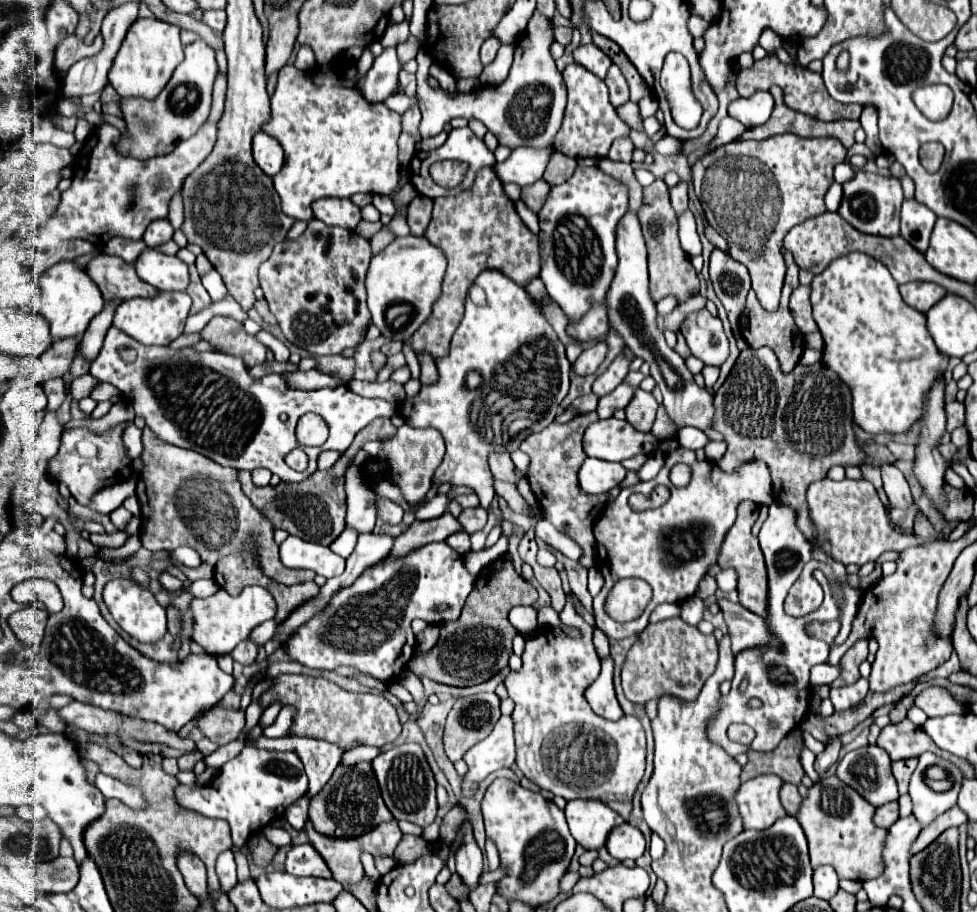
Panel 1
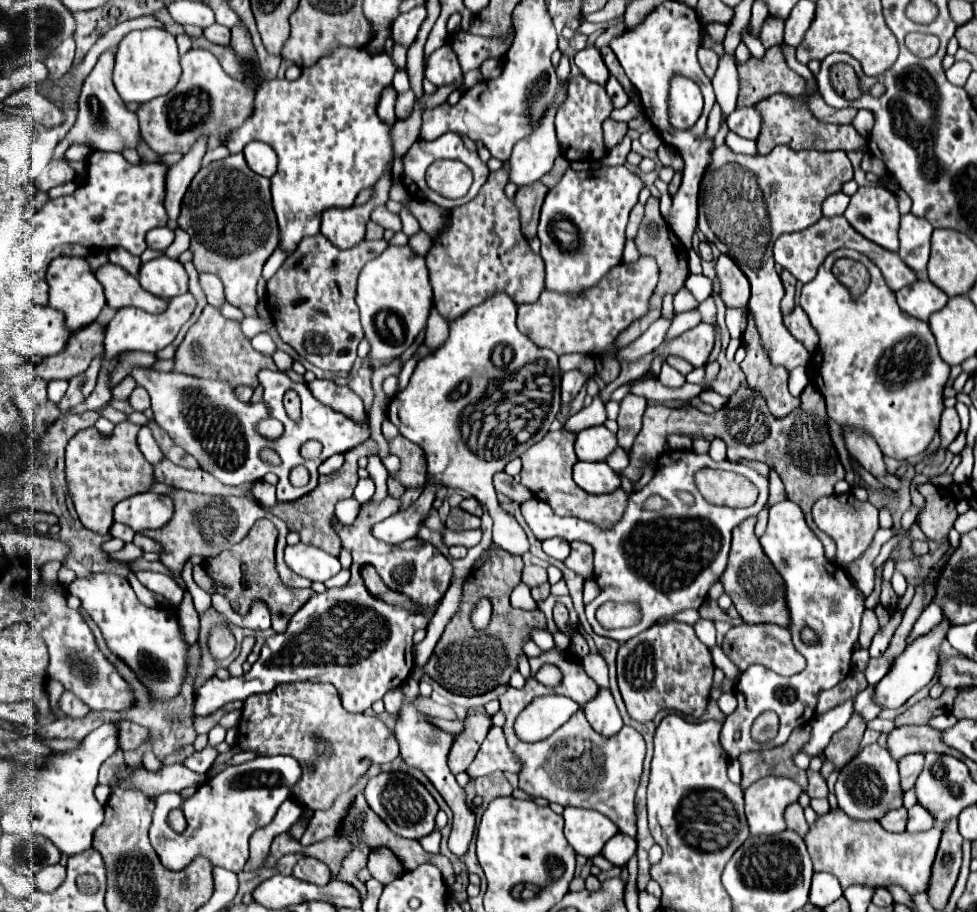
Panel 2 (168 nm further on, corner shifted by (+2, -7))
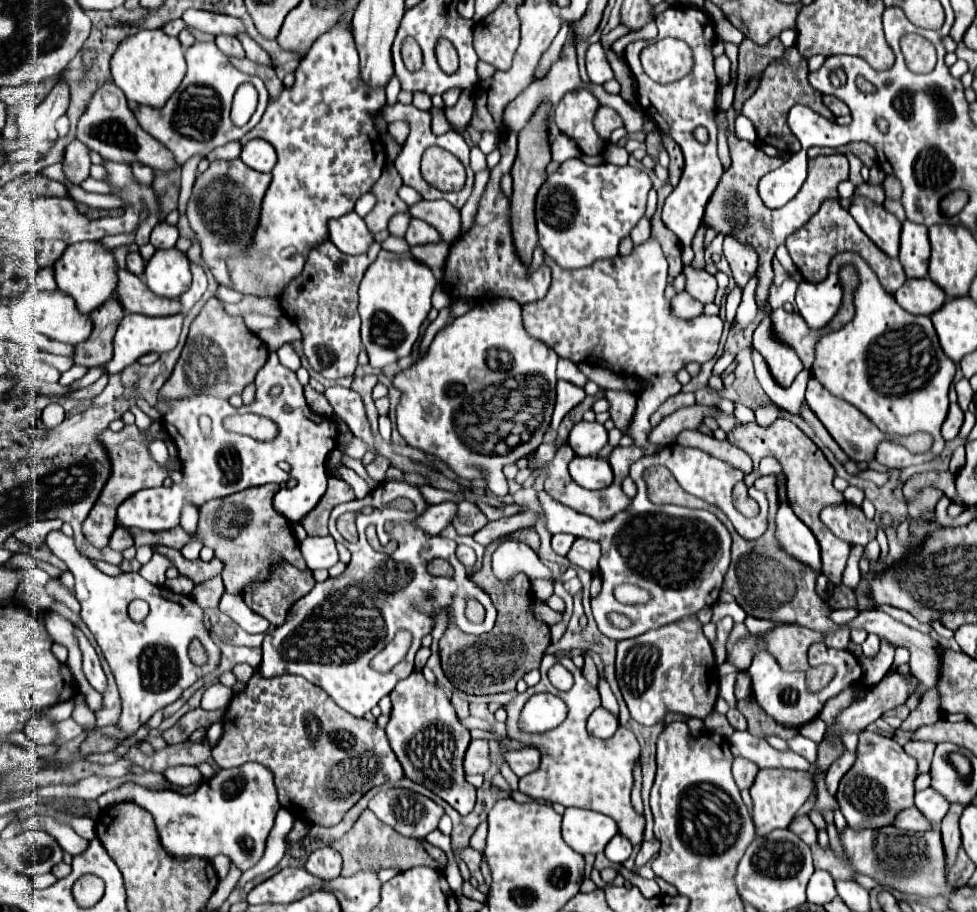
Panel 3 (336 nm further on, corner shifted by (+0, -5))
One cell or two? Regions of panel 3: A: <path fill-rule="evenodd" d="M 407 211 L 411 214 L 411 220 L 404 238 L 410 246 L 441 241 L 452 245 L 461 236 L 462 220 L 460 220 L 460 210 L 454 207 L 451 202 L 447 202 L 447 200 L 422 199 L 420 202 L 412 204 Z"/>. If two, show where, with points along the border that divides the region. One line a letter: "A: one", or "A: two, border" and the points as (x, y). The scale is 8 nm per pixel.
A: two, border (411, 217), (418, 217), (429, 223), (442, 240)

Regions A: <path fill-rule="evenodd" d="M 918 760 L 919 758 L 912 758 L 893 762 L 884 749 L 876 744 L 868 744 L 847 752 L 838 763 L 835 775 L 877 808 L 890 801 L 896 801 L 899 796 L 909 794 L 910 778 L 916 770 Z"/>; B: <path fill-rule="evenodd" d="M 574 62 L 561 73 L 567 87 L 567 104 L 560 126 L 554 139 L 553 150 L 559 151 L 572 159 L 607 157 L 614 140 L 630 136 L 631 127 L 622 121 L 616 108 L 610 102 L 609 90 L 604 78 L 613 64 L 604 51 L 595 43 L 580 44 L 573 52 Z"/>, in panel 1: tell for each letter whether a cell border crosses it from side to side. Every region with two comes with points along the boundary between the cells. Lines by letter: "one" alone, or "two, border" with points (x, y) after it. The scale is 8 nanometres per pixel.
A: two, border (892, 761), (890, 769), (899, 795)
B: two, border (574, 62), (581, 64), (602, 79)

